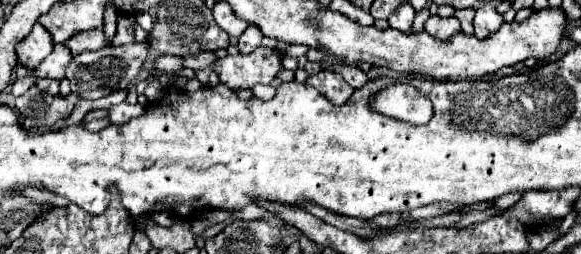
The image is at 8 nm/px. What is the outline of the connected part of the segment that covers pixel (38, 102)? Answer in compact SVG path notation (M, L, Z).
M32 86L26 94L16 98L16 110L20 118L32 118L36 122L36 130L52 132L58 130L60 122L70 116L76 102L78 96L74 94L70 94L68 98L50 96L48 92Z

